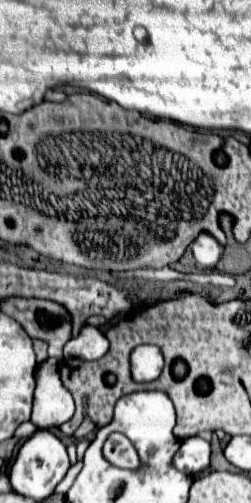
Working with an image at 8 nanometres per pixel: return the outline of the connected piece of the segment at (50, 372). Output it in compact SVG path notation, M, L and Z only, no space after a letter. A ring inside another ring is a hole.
M48 358L36 370L32 422L38 428L62 426L74 416L74 398L60 380L62 358Z

